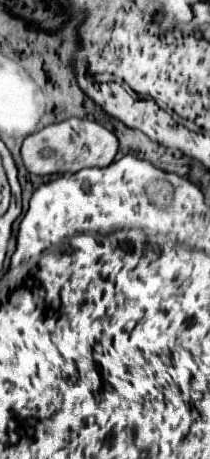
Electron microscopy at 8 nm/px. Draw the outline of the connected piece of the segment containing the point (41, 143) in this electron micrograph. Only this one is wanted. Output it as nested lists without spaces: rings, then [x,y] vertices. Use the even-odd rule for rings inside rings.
[[[67,119],[55,125],[49,125],[37,133],[31,133],[21,147],[21,157],[29,173],[35,175],[59,175],[73,173],[73,155],[83,161],[87,167],[105,167],[111,165],[119,151],[119,139],[115,133],[95,121],[87,119]],[[91,163],[91,165],[89,165]]]

